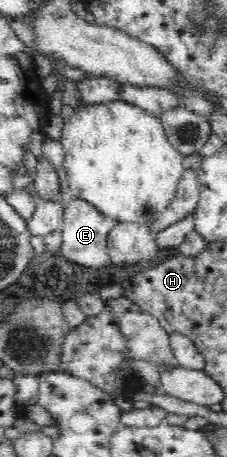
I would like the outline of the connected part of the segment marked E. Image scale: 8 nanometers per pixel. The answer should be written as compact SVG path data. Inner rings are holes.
M73 198L64 209L61 229L63 243L59 256L70 263L90 266L90 268L104 268L111 262L111 256L107 249L108 234L119 223L109 217L102 215L88 202Z

